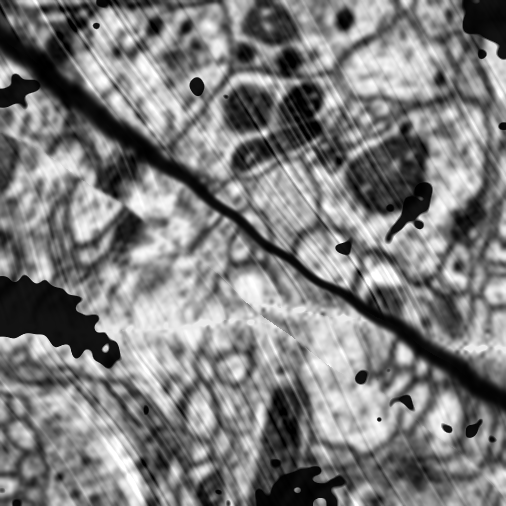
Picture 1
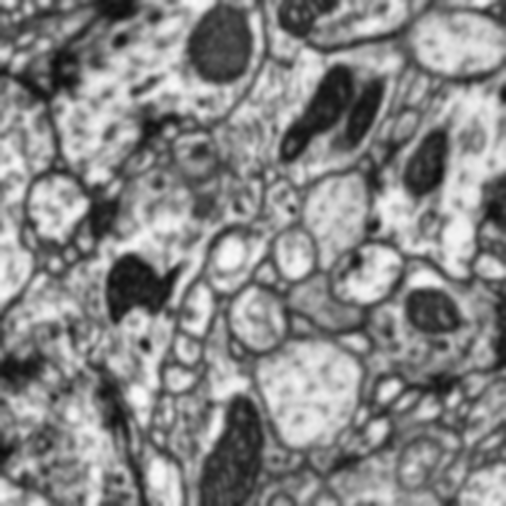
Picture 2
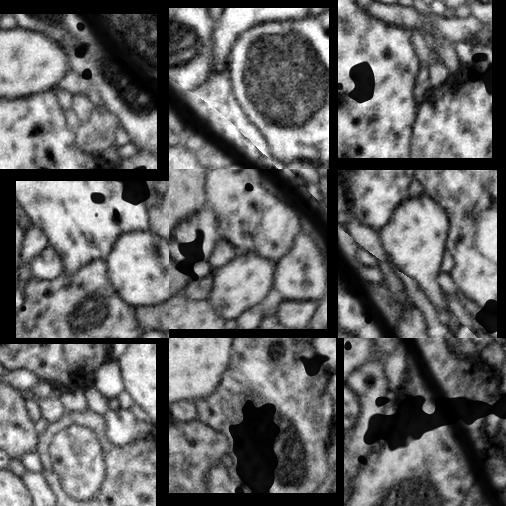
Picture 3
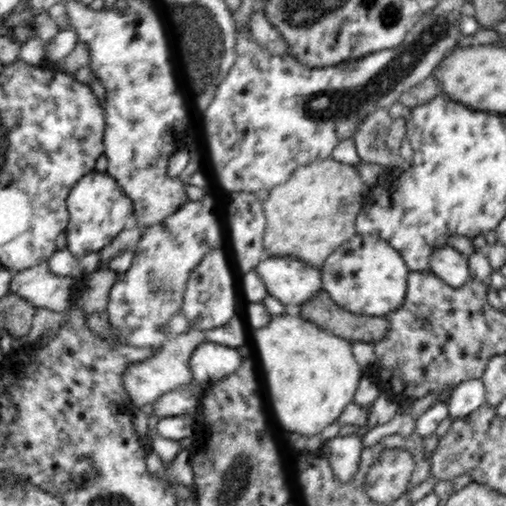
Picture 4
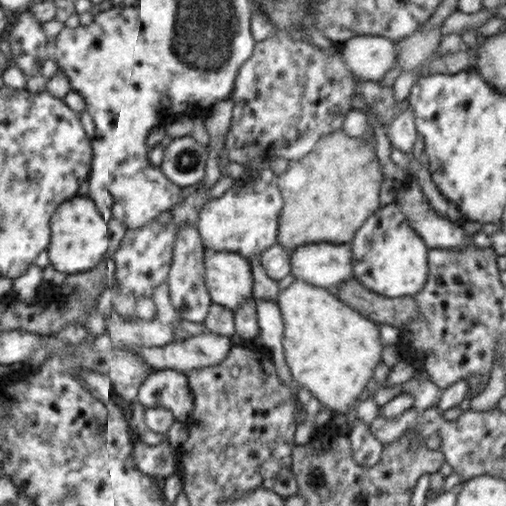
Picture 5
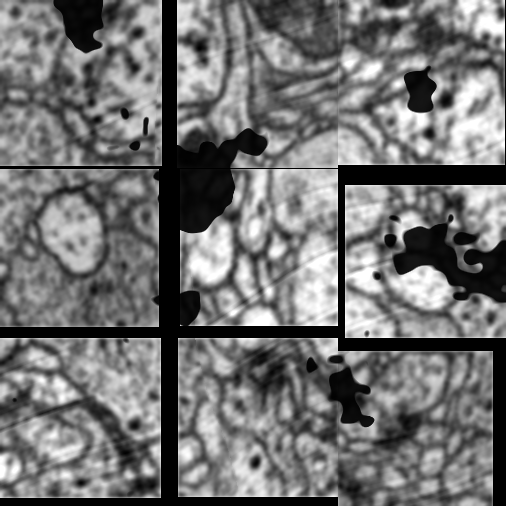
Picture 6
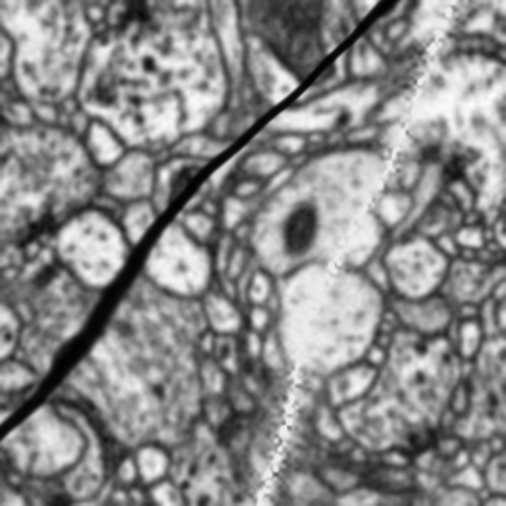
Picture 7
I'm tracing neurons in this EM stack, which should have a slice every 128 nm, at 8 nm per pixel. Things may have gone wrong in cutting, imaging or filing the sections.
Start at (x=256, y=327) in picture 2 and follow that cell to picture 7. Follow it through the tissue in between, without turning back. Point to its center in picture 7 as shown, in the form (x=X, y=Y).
(x=175, y=261)

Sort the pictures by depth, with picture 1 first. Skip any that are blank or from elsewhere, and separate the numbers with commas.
1, 2, 3, 4, 5, 6, 7

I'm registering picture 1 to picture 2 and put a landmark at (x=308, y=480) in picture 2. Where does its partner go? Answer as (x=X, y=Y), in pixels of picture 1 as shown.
(x=348, y=471)

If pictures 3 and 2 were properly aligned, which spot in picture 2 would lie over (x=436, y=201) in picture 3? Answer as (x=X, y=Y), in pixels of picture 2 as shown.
(x=36, y=181)

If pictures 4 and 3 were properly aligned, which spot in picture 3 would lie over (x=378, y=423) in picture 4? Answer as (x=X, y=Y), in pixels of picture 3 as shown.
(x=93, y=407)

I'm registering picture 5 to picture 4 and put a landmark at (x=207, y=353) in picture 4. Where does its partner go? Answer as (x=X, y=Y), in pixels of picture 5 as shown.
(x=190, y=344)

